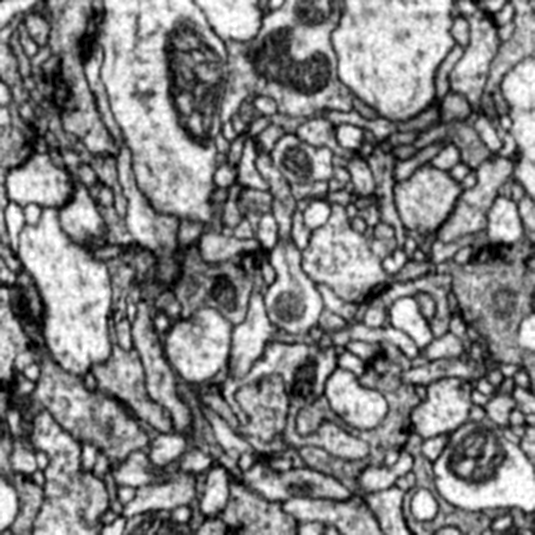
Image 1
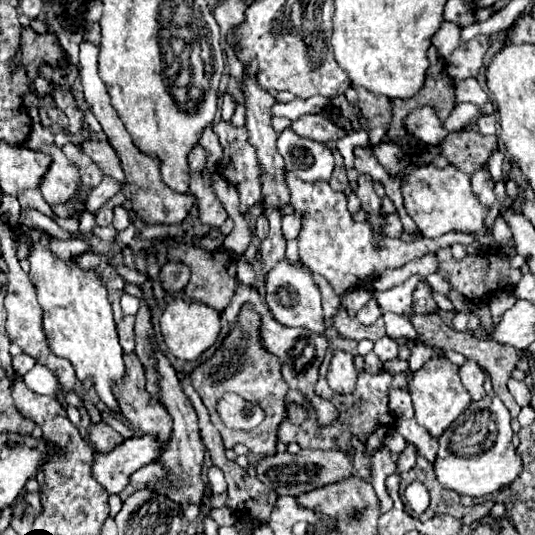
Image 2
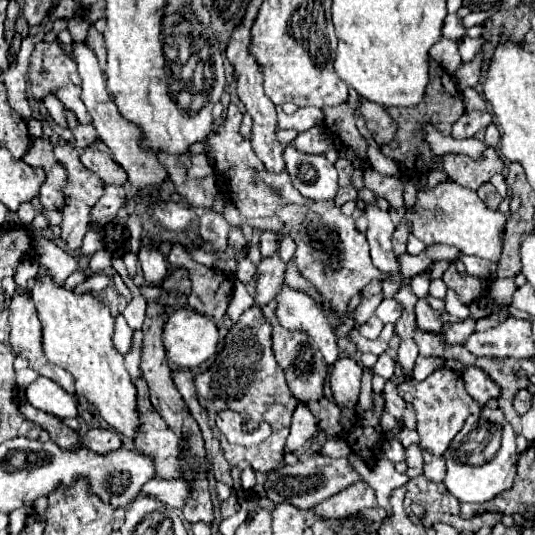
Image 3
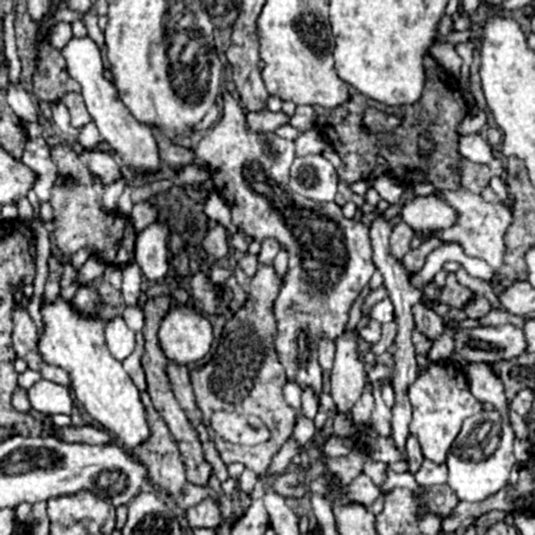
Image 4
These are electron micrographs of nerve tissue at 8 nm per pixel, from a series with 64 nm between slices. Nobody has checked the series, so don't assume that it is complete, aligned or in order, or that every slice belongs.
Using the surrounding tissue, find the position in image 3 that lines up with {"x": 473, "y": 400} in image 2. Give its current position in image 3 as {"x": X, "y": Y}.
{"x": 477, "y": 411}

